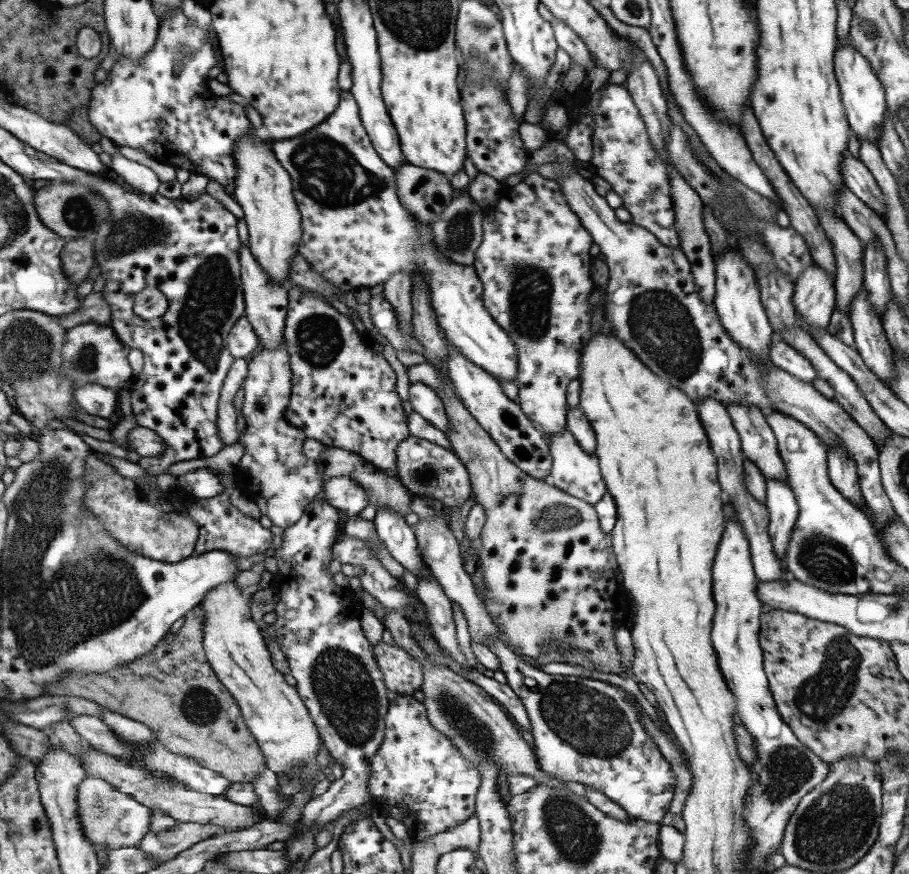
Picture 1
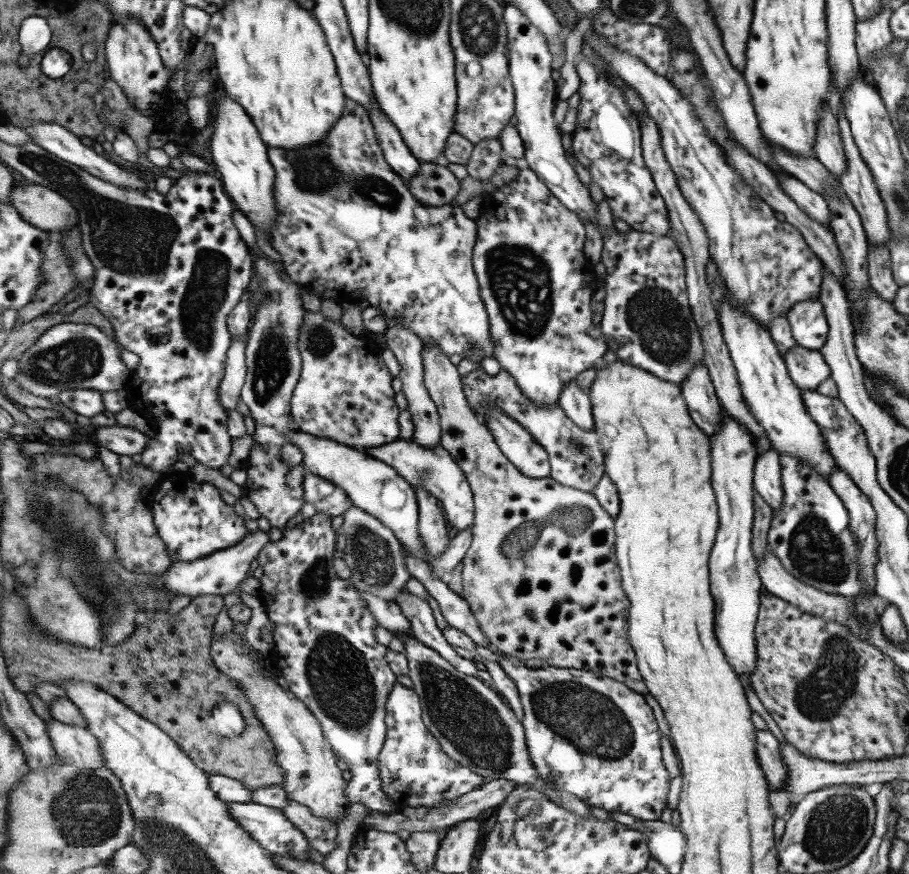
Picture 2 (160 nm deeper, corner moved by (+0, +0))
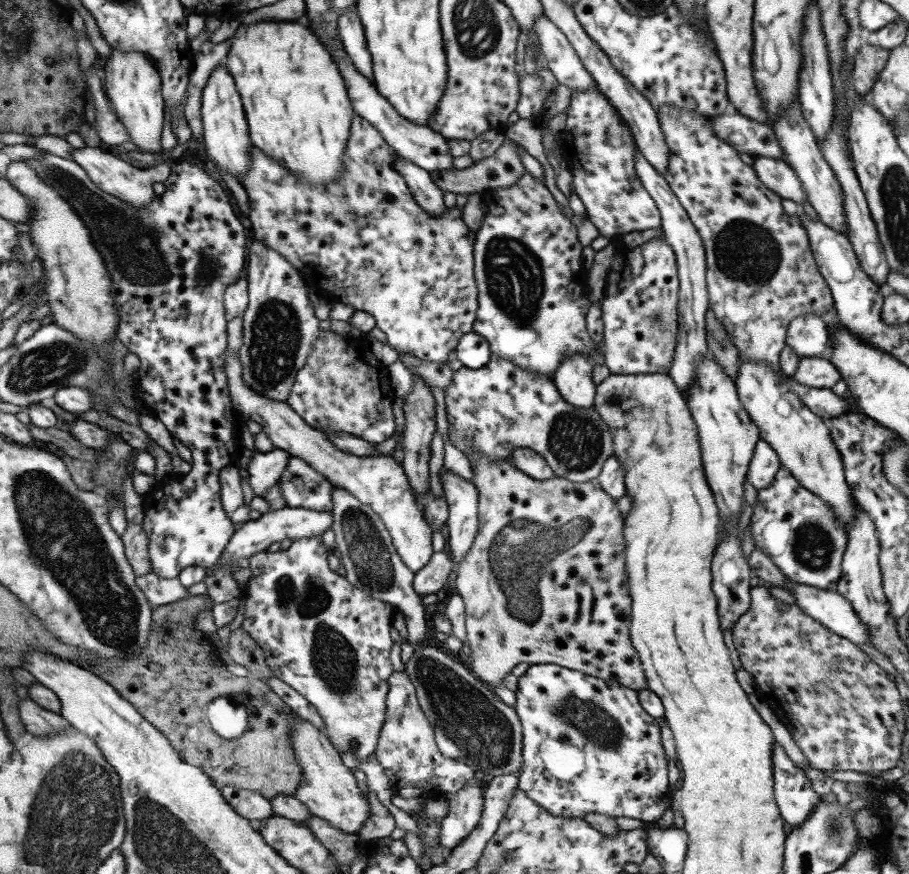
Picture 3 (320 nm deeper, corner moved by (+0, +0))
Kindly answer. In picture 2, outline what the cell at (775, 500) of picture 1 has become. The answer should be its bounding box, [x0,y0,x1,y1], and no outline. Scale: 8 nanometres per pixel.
[752,449,783,512]

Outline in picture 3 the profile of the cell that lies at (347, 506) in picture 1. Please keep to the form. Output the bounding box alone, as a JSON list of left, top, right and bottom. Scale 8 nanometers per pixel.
[278,455,335,512]

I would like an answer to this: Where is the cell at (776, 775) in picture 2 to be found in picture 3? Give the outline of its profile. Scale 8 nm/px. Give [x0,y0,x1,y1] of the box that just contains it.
[772,744,819,826]

